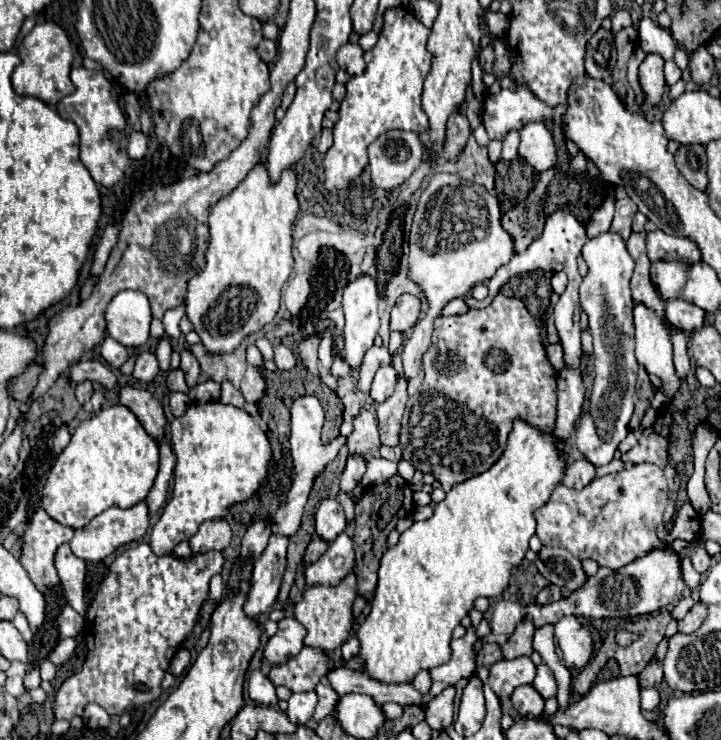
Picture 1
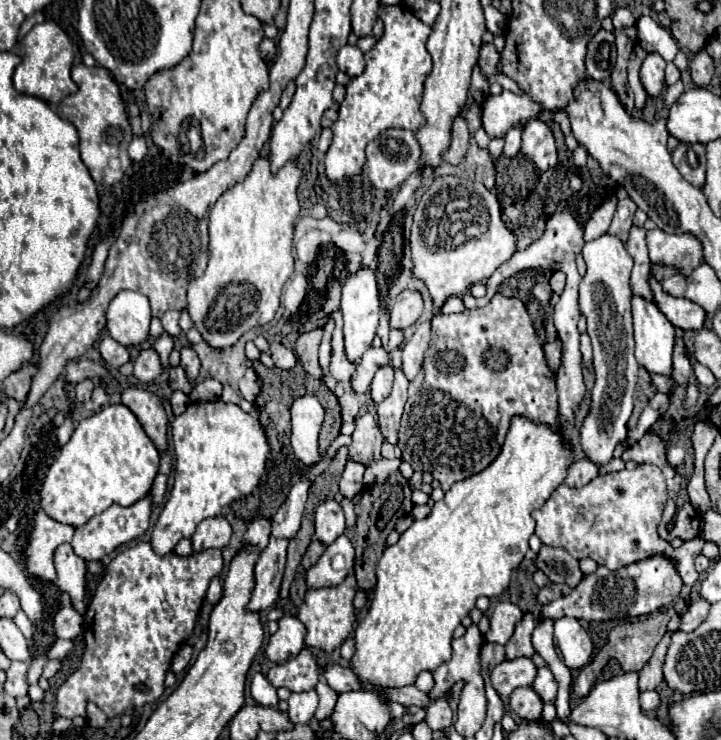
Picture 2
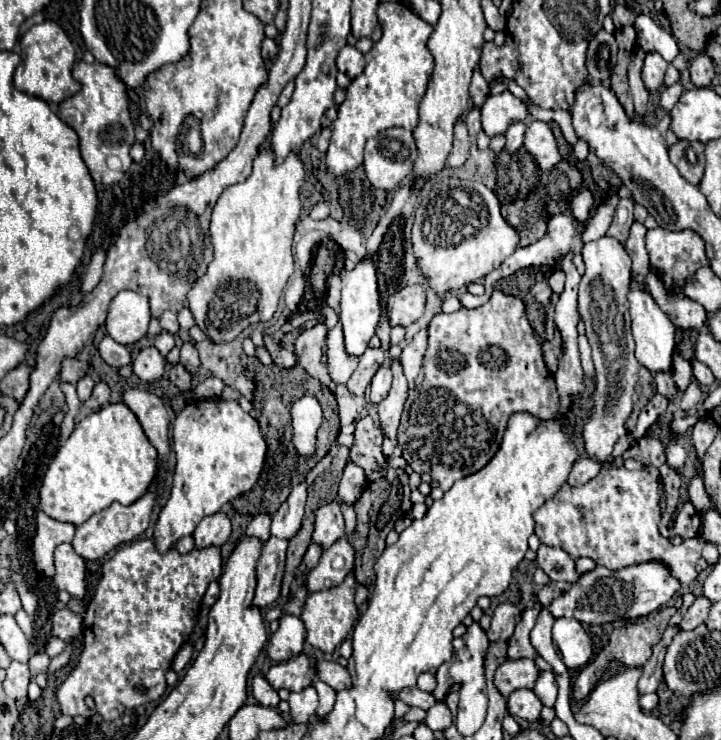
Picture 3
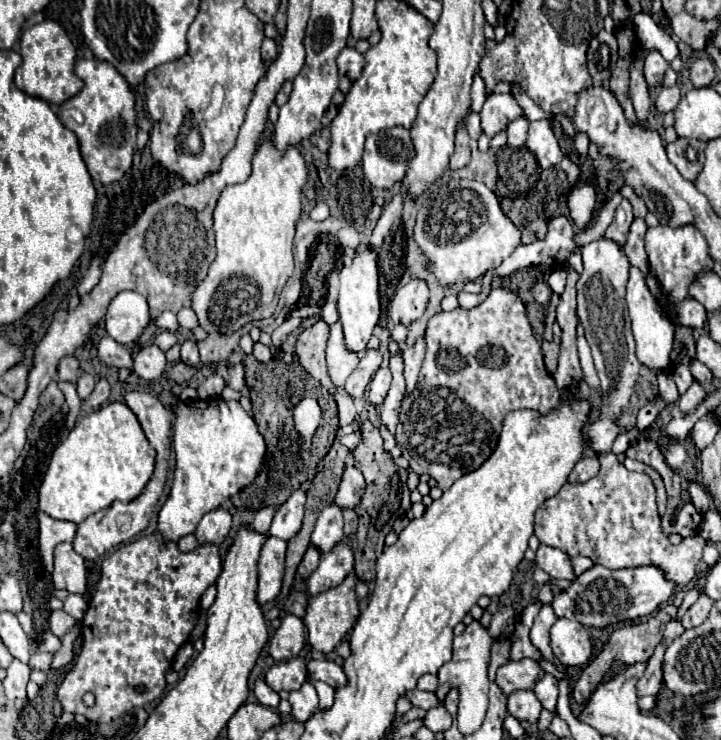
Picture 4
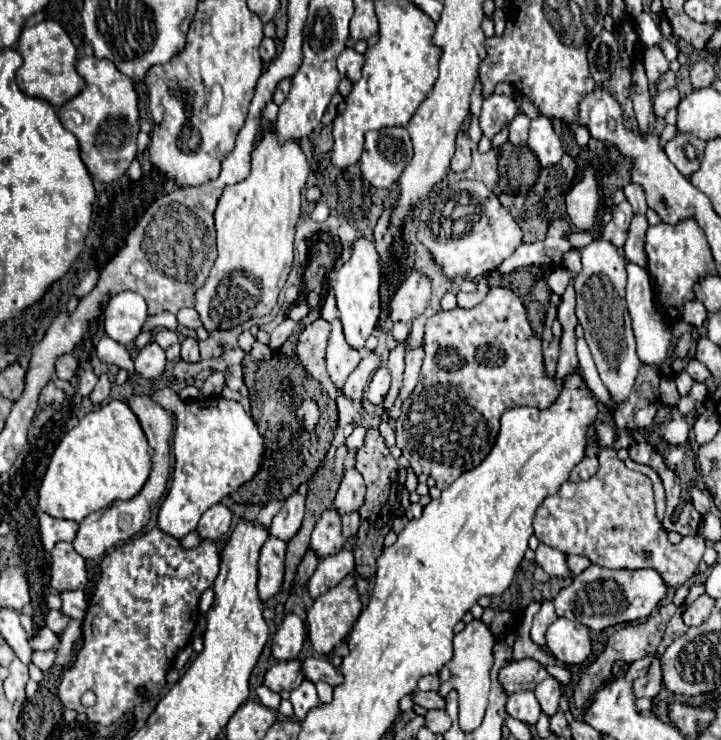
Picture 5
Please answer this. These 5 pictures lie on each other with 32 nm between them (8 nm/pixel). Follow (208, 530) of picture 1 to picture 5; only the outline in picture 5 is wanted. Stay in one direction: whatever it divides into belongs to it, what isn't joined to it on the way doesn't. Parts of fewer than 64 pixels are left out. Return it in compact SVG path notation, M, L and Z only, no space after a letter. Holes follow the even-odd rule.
M214 504L212 508L208 508L204 512L204 516L198 522L198 532L200 538L208 538L208 540L220 540L228 528L230 528L230 520L232 520L232 512L226 504Z

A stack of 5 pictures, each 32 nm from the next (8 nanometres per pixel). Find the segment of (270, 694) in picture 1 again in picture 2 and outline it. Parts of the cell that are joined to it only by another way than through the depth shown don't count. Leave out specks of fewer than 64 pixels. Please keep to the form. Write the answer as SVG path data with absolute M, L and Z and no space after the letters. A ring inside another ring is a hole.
M256 672L252 676L252 684L250 684L250 694L252 698L262 704L262 706L272 706L276 708L278 706L278 694L276 694L276 688L266 680L266 676L262 676L260 672Z

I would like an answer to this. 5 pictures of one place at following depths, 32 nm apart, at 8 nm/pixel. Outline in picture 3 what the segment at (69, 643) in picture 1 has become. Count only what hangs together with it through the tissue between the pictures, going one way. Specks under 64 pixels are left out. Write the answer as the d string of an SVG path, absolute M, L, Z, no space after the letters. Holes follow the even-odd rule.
M50 636L48 638L48 642L46 642L46 646L44 646L44 652L48 654L48 656L56 656L56 654L60 654L62 650L64 650L64 640L60 640L60 638L56 638L56 636Z

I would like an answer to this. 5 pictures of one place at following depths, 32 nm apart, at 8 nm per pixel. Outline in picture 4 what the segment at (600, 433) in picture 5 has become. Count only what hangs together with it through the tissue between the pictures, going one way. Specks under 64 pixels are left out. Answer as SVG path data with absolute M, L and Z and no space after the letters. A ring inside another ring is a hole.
M606 238L586 244L580 248L584 272L576 282L578 290L578 318L586 330L586 340L592 348L594 364L602 382L606 396L600 400L600 416L588 424L590 448L596 452L610 452L612 442L622 432L618 426L618 416L628 408L630 394L634 392L634 384L638 378L640 362L634 354L634 336L630 330L628 306L624 300L626 282L628 282L628 258L622 248Z

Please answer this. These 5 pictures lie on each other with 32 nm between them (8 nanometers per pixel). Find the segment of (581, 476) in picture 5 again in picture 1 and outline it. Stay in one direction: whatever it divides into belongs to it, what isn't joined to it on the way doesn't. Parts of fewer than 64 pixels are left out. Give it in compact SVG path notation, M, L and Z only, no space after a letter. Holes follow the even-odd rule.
M578 460L578 462L574 462L566 468L562 484L568 486L568 488L580 490L586 484L590 484L594 480L594 476L596 476L596 466L588 464L588 460Z

